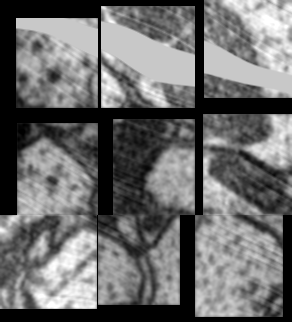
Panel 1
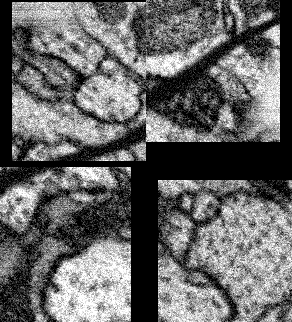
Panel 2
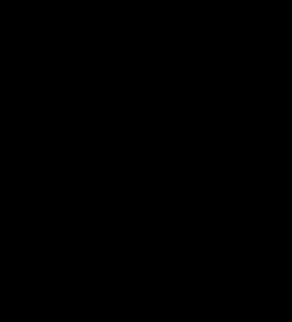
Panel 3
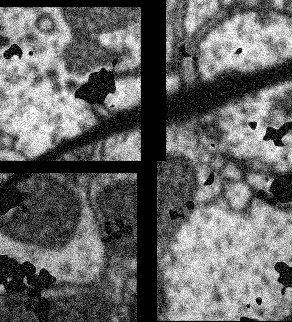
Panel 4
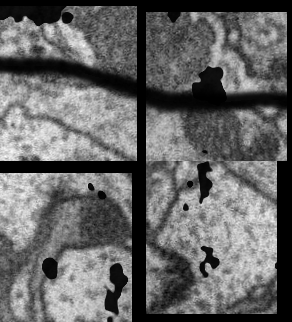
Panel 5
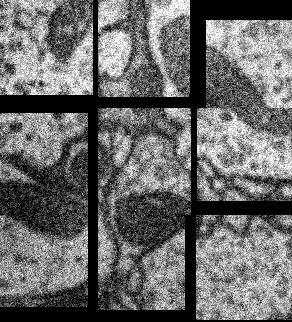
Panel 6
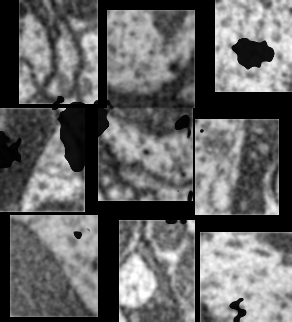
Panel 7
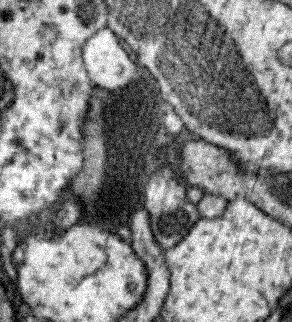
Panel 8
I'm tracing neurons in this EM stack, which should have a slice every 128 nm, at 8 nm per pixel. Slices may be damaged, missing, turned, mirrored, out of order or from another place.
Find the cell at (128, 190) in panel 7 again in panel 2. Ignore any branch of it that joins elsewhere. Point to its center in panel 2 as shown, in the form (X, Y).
(206, 207)

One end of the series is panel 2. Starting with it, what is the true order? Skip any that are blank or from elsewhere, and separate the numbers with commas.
2, 5, 1, 8, 7, 6, 4

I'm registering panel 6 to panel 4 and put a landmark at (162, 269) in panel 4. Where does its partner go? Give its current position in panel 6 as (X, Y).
(148, 270)

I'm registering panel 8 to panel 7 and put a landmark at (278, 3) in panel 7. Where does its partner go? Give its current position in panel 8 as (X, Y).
(258, 233)

